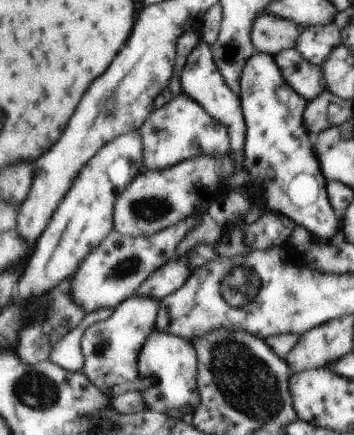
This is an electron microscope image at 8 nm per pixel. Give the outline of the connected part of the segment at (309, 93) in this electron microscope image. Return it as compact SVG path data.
M293 47L274 55L286 85L306 101L317 97L325 89L320 66L311 64Z

